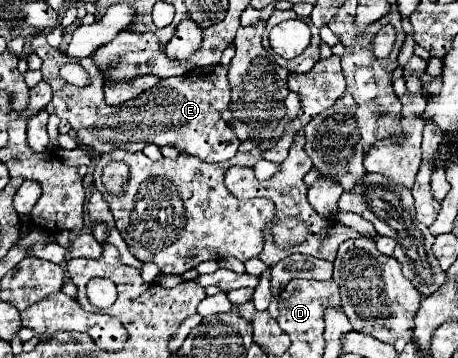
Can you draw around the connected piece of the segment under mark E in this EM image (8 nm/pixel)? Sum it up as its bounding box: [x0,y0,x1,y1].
[31,33,239,163]

